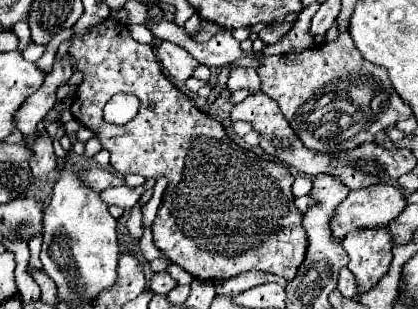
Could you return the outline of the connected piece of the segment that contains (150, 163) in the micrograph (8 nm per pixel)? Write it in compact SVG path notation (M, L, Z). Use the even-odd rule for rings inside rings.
M109 16L87 34L75 36L69 46L69 56L73 60L73 70L83 72L83 82L77 86L77 94L69 110L83 126L97 130L97 138L103 148L111 152L111 166L119 174L133 172L145 178L167 176L169 180L161 208L151 226L153 242L167 258L199 280L225 280L245 270L265 270L279 274L285 280L291 280L297 274L297 268L305 260L307 234L301 224L303 214L295 208L295 198L291 194L295 178L285 166L269 162L229 140L217 120L197 110L195 102L165 78L157 64L153 46L135 42L123 22ZM117 92L135 94L141 102L137 116L123 126L107 124L103 120L103 106Z

